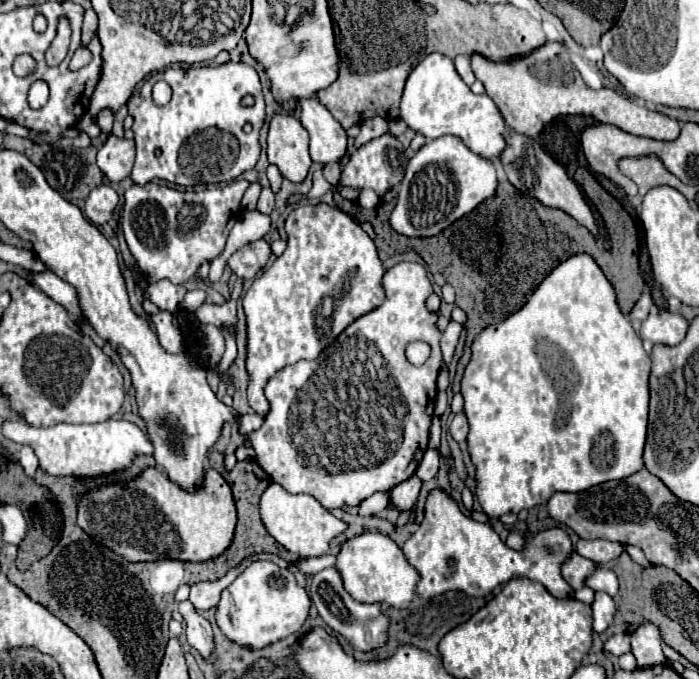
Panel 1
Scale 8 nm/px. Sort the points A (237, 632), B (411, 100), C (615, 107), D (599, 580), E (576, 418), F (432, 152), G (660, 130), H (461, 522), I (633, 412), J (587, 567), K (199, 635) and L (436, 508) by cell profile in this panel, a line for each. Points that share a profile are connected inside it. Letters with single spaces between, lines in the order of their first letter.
A
B
C G
D
E I
F
H L
J
K

